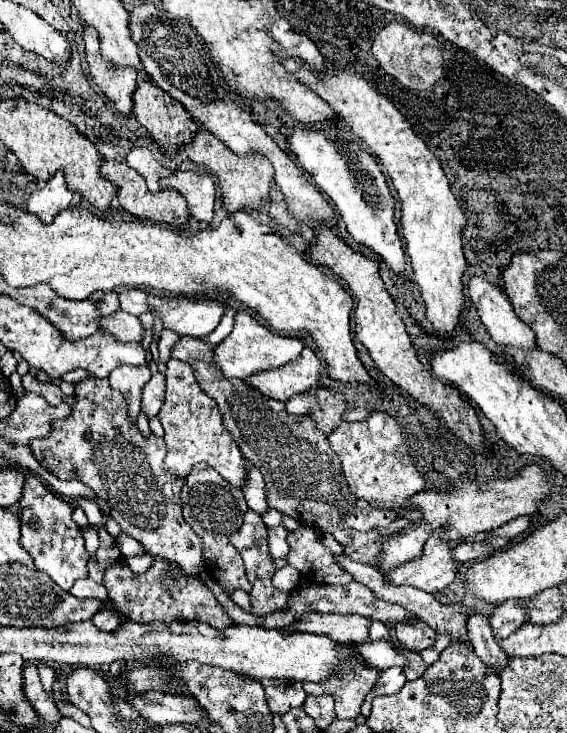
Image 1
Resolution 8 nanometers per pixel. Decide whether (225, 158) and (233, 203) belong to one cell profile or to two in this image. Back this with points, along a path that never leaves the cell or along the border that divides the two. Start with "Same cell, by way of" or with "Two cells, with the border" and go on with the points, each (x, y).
Same cell, by way of (224, 176)

